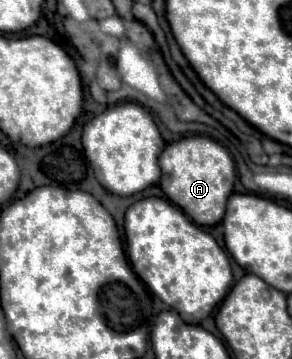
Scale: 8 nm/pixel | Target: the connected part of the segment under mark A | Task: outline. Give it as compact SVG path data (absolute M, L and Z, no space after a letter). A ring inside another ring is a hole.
M186 136L164 148L160 154L160 188L198 226L214 226L226 212L228 196L234 190L234 162L230 154L208 136Z

